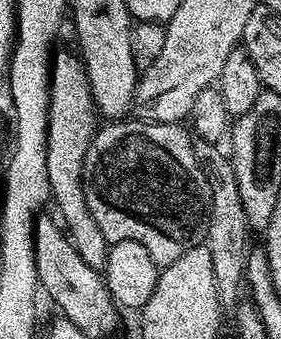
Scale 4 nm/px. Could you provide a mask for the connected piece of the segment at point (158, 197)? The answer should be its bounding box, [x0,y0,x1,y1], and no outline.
[83,121,208,268]

